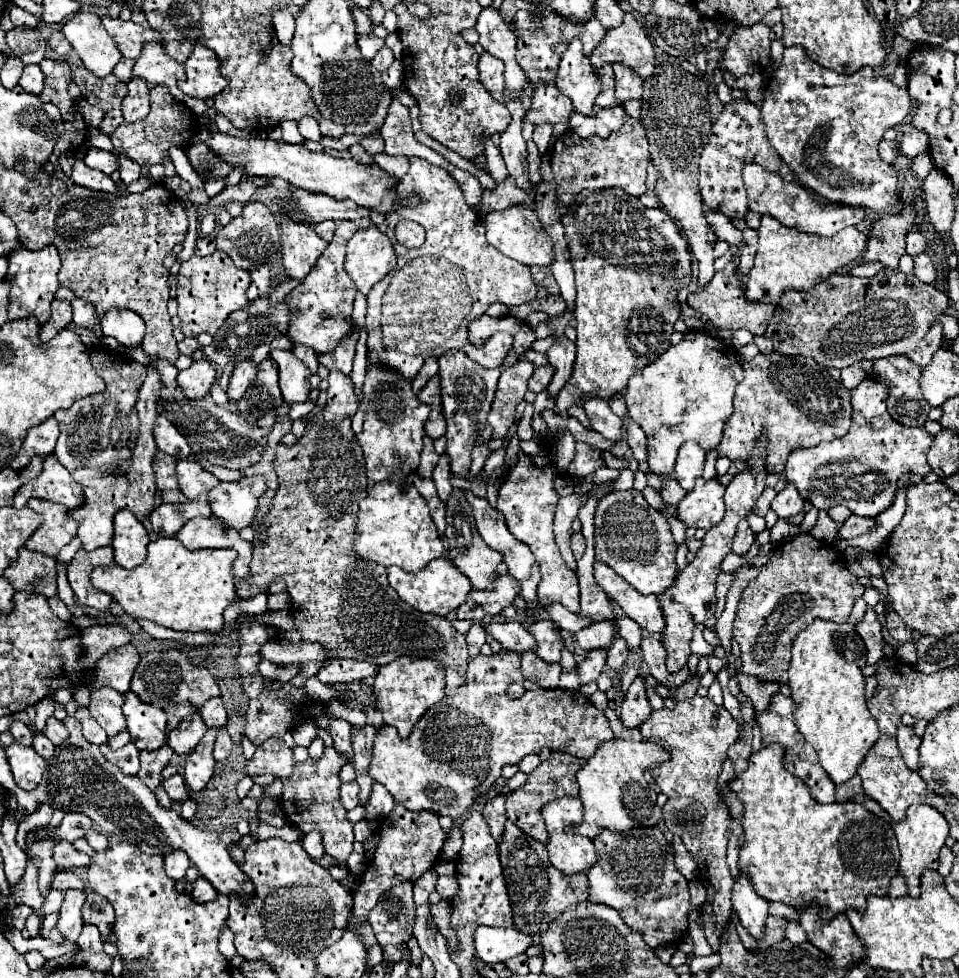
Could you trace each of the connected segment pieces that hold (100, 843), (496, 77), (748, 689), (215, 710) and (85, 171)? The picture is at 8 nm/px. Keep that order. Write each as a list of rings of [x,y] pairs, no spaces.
[[[94,828],[86,832],[86,840],[88,840],[88,844],[90,844],[90,846],[92,846],[96,852],[100,852],[102,848],[106,848],[106,846],[108,846],[108,838],[106,838],[104,834],[96,832]]]
[[[488,52],[480,58],[478,64],[480,70],[480,80],[484,84],[484,88],[498,100],[498,102],[506,102],[508,98],[504,96],[504,62],[490,56]]]
[[[738,674],[738,682],[740,682],[740,690],[754,702],[754,708],[758,712],[766,710],[770,698],[780,688],[778,682],[762,682],[762,680],[752,678],[752,676],[746,676],[746,674]]]
[[[210,698],[204,702],[204,706],[200,708],[200,714],[206,722],[208,728],[220,728],[220,726],[226,726],[226,708],[224,708],[224,702],[222,698]]]
[[[76,160],[74,170],[72,170],[72,180],[74,180],[78,186],[84,186],[84,188],[90,188],[90,190],[116,194],[116,184],[114,184],[114,180],[112,180],[110,176],[98,172],[98,170],[88,168],[82,160]]]

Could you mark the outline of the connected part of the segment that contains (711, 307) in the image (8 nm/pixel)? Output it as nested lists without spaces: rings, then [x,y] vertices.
[[[731,261],[728,266],[722,270],[722,272],[716,272],[714,278],[710,280],[710,286],[706,286],[706,290],[698,292],[698,294],[690,294],[688,296],[688,304],[708,316],[708,320],[722,328],[722,330],[730,330],[730,332],[736,332],[740,328],[752,332],[754,336],[764,336],[766,332],[766,326],[768,322],[772,320],[772,314],[774,314],[774,306],[772,304],[752,304],[746,300],[744,296],[744,288],[742,288],[742,280],[738,276],[738,264],[736,261]]]

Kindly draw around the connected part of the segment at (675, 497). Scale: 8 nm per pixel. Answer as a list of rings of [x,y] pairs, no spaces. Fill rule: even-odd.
[[[666,478],[664,480],[664,486],[662,486],[662,500],[664,500],[664,504],[668,504],[668,506],[678,506],[678,502],[686,496],[688,492],[676,482],[676,480],[672,480],[672,478]]]

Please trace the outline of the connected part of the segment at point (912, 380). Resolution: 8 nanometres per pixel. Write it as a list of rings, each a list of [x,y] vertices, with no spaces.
[[[888,356],[888,358],[882,358],[882,360],[874,360],[872,370],[874,370],[874,378],[888,386],[886,406],[888,406],[890,416],[896,422],[900,422],[902,426],[924,426],[932,406],[924,400],[920,384],[918,384],[920,368],[906,356]]]

